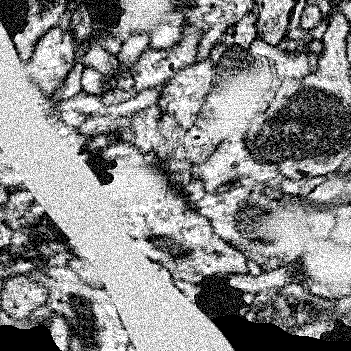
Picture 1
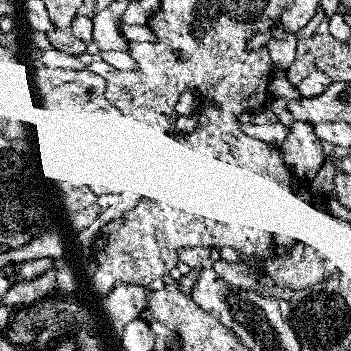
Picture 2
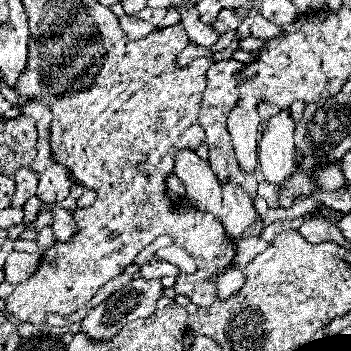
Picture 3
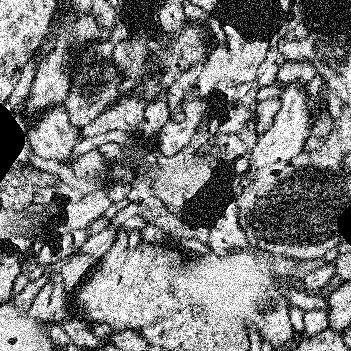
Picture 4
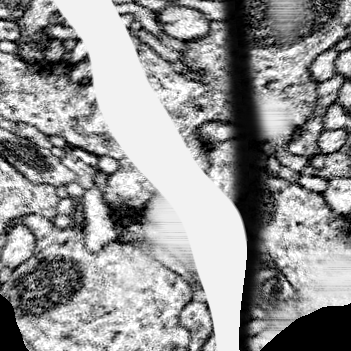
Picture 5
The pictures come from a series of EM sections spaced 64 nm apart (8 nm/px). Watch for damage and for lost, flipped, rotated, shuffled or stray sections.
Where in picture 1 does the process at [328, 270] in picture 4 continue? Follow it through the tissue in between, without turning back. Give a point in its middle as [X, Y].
[322, 194]

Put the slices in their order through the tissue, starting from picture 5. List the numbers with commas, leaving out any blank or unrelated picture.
5, 3, 2, 4, 1

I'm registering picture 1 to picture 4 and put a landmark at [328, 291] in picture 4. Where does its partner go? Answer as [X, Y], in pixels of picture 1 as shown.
[333, 203]

